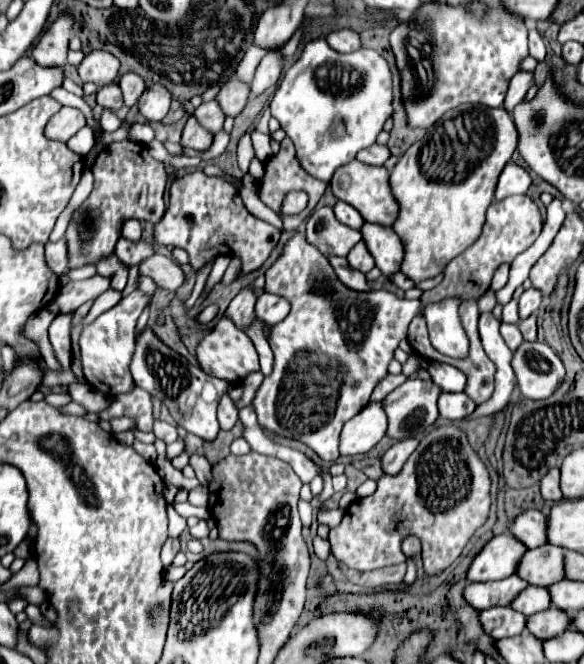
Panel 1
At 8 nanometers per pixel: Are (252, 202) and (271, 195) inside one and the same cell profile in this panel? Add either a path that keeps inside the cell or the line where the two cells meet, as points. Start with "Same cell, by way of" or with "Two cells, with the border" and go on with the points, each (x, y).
Two cells, with the border (258, 195), (259, 198), (271, 210), (274, 210), (276, 213), (279, 214)

